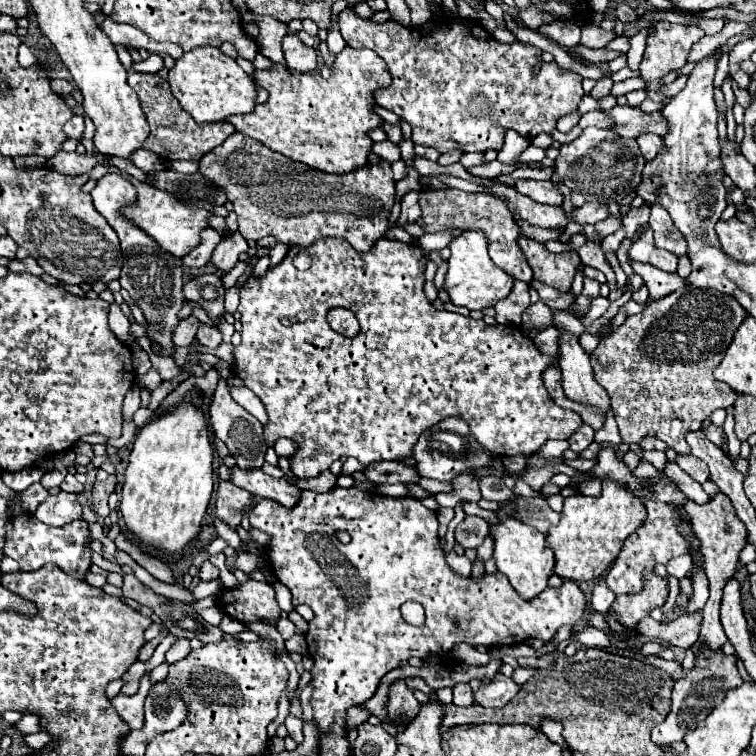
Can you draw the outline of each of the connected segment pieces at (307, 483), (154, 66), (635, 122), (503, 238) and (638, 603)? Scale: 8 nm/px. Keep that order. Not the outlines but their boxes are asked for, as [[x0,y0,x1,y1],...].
[[296,470,336,492],[132,52,164,74],[604,106,666,138],[420,188,532,282],[612,574,668,628]]

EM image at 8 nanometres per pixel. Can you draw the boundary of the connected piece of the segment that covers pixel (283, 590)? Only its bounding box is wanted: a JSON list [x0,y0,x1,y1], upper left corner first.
[272,582,292,612]

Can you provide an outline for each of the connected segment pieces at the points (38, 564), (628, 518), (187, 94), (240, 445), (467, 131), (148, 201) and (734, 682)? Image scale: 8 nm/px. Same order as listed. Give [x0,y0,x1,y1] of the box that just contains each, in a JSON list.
[[4,514,90,578],[546,480,646,582],[168,48,256,122],[210,362,266,468],[338,8,584,152],[100,162,210,258],[652,652,742,744]]

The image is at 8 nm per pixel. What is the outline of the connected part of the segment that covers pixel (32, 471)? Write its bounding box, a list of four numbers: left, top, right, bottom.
[2,466,44,492]

